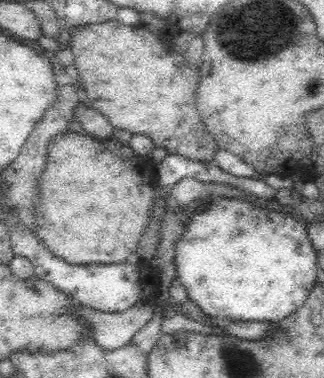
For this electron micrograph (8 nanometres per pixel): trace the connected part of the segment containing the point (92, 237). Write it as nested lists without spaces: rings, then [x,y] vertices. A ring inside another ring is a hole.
[[[81,130],[68,131],[68,133],[62,133],[58,135],[56,139],[50,141],[48,145],[48,161],[46,161],[46,169],[40,177],[40,201],[36,203],[36,218],[34,219],[35,229],[34,233],[37,239],[40,239],[44,243],[44,246],[48,251],[52,251],[54,255],[64,259],[67,263],[76,266],[84,266],[89,264],[97,265],[119,265],[130,262],[136,259],[136,253],[138,251],[138,245],[140,240],[145,234],[150,221],[152,221],[152,209],[154,209],[154,199],[157,197],[157,190],[154,187],[154,165],[150,161],[150,155],[138,155],[131,147],[126,147],[120,142],[117,142],[113,137],[98,139],[90,137],[83,133]]]

